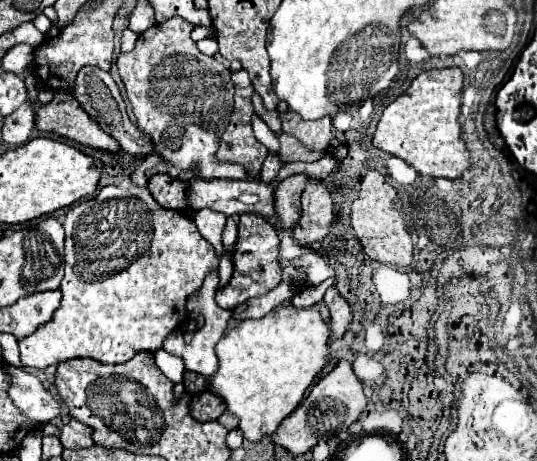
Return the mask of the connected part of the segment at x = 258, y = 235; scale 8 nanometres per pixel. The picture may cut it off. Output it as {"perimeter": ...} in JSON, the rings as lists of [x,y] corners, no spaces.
{"perimeter":[[[244,213],[240,215],[238,223],[238,239],[236,239],[236,249],[234,249],[234,273],[228,281],[228,285],[216,289],[216,303],[224,309],[234,309],[242,303],[246,303],[250,297],[258,297],[274,289],[282,281],[282,271],[278,263],[278,235],[276,229],[262,219],[260,215],[254,213]]]}

